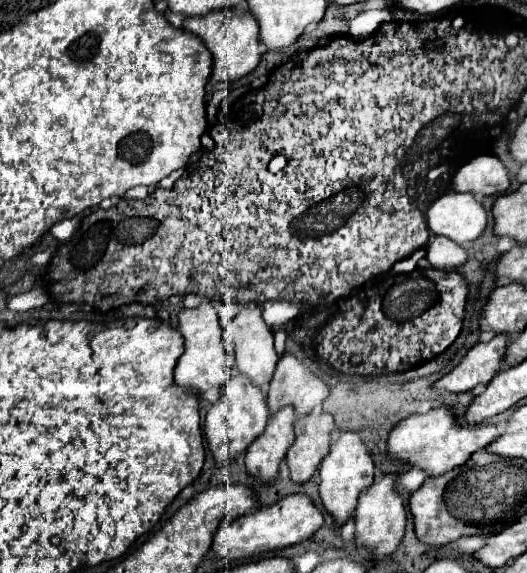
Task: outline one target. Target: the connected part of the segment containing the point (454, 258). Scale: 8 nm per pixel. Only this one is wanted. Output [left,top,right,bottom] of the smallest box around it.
[427,236,469,270]

